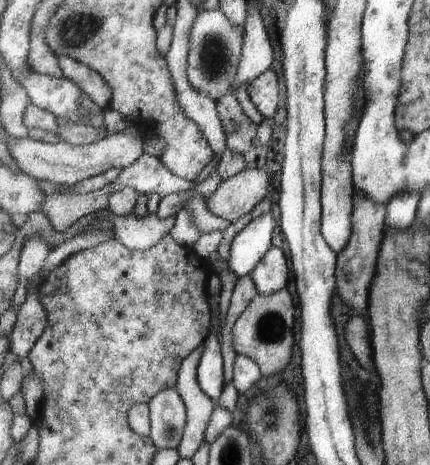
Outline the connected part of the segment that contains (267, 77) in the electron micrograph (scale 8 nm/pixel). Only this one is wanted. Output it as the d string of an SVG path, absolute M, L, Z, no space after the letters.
M267 70L253 80L251 92L256 106L266 118L274 118L278 114L280 102L282 102L282 90L278 86L278 74L274 70Z

